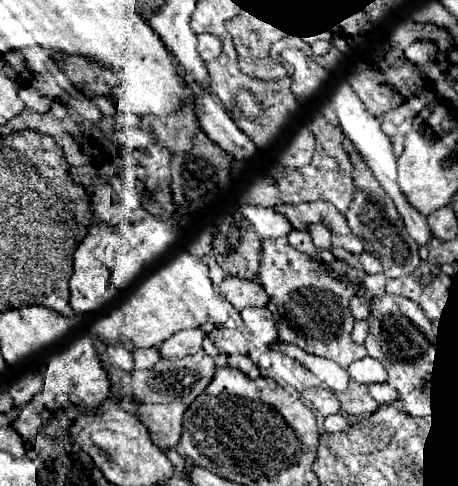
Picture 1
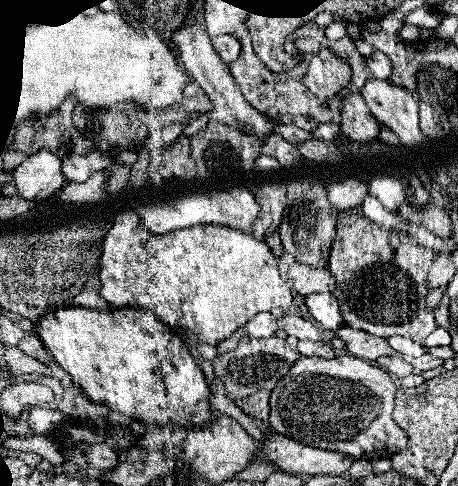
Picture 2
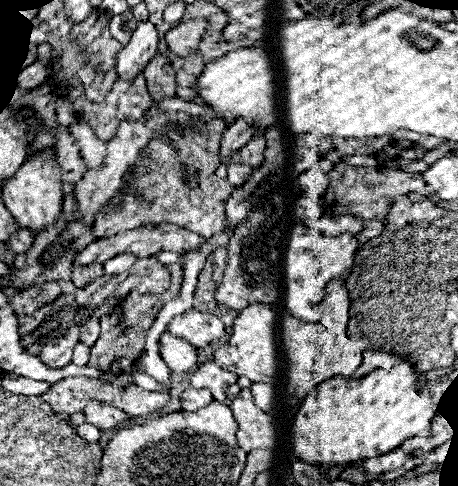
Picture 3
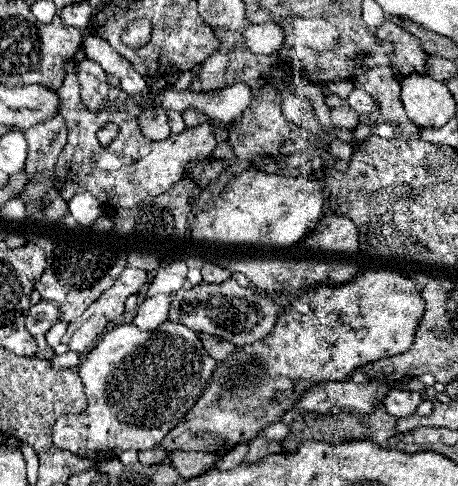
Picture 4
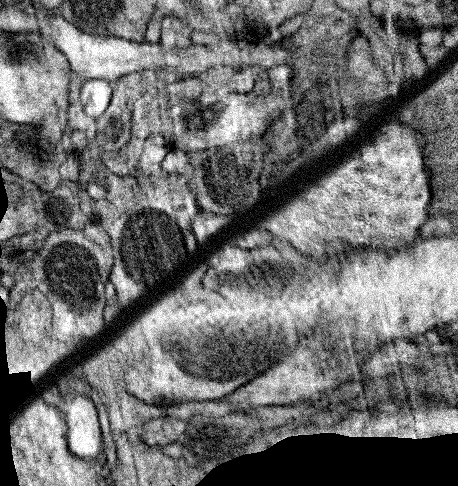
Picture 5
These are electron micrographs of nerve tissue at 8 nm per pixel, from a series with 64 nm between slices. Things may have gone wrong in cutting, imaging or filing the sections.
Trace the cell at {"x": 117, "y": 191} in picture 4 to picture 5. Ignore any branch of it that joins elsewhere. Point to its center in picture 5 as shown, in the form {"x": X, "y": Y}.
{"x": 217, "y": 117}

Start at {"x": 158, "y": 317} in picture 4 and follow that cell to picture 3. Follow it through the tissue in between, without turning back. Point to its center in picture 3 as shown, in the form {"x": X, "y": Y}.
{"x": 194, "y": 399}

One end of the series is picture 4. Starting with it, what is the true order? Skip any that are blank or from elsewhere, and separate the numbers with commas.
4, 5, 2, 1, 3

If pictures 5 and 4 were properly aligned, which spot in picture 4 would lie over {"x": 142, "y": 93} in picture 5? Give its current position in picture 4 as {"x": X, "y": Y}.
{"x": 63, "y": 145}

